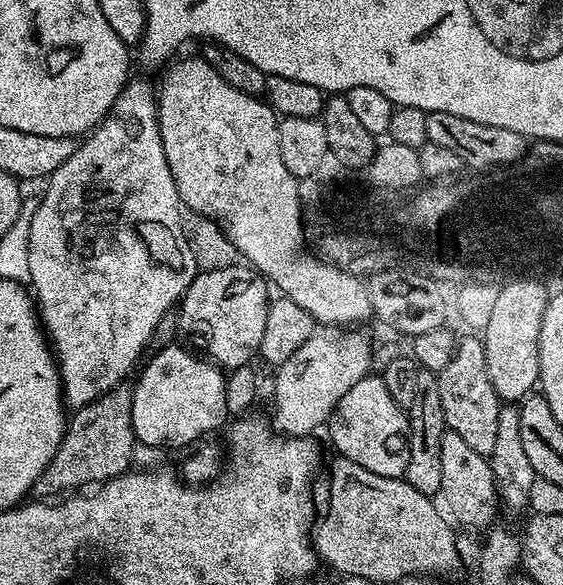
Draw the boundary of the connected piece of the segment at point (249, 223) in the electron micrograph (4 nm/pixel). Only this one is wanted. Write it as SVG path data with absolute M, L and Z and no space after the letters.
M204 57L185 58L182 62L176 62L174 61L168 67L170 70L165 74L161 90L159 86L155 105L157 107L161 143L163 144L163 156L167 156L167 168L171 168L171 180L175 180L175 188L178 196L181 197L182 206L201 213L222 227L231 244L238 249L240 257L254 270L258 271L266 283L272 284L274 287L277 285L281 289L278 291L284 297L295 300L295 304L299 304L311 315L314 323L325 328L349 328L354 324L361 324L357 322L361 322L365 317L370 317L373 314L373 296L370 287L368 285L364 286L363 283L365 282L360 277L345 272L341 267L333 266L332 263L318 257L317 254L313 252L305 254L305 248L307 250L307 227L303 221L299 188L297 187L299 180L295 176L291 176L291 172L287 172L287 164L283 164L283 156L279 156L279 115L277 111L269 105L268 101L251 94L244 94L239 88L227 84L227 80L223 80L223 76L219 76L219 72L215 72L215 68L211 68L211 64L206 62Z

